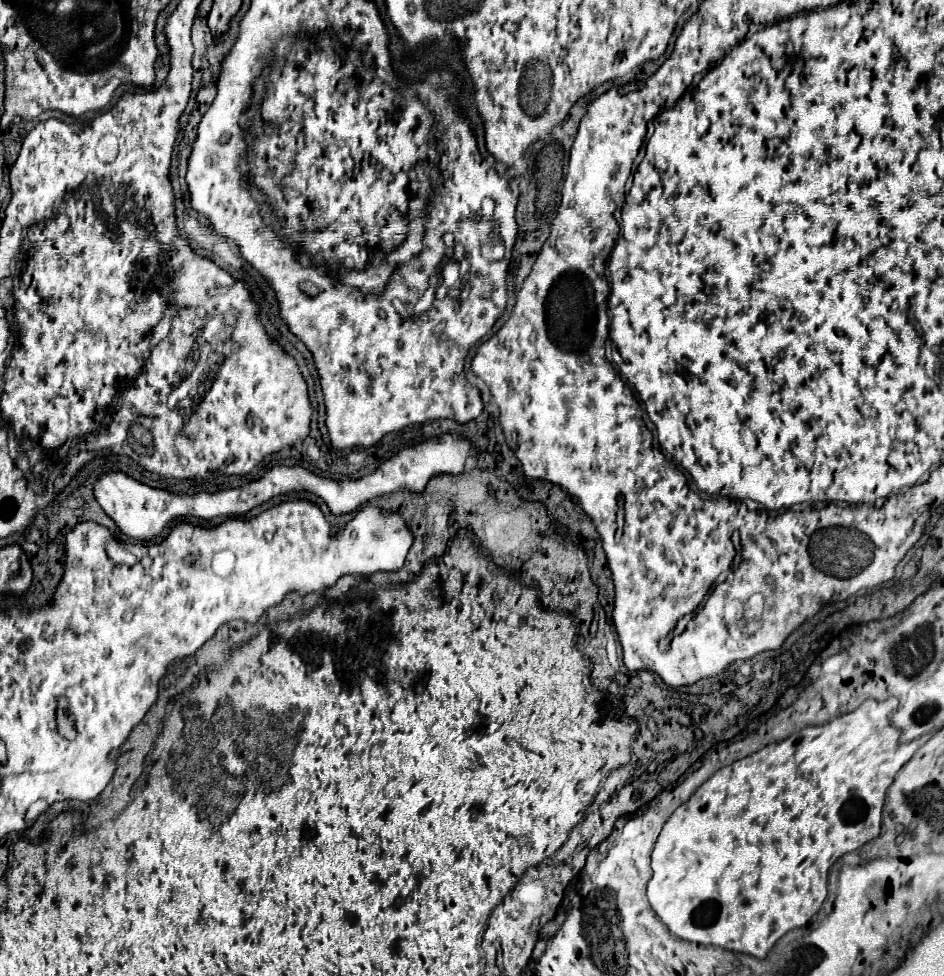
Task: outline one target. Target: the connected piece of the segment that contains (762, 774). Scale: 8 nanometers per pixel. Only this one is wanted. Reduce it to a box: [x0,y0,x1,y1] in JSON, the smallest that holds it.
[648,698,916,960]

